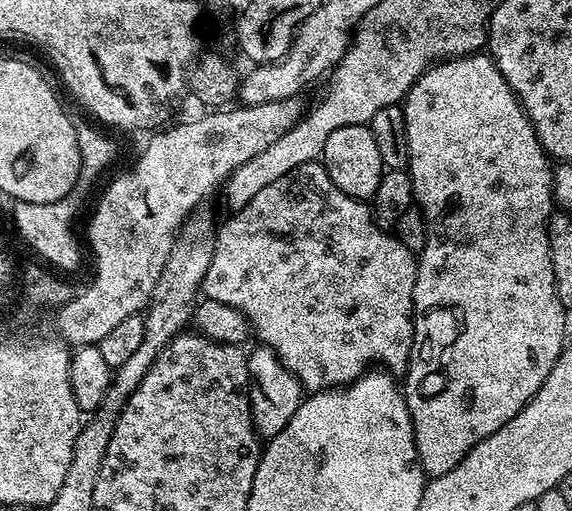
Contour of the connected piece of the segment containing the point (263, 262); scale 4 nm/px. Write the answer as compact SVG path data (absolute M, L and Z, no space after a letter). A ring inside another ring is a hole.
M311 161L282 175L282 179L274 179L270 187L262 187L262 191L258 191L258 195L254 195L254 199L250 199L246 207L235 210L231 216L232 218L224 226L219 226L216 234L216 249L212 252L210 267L204 276L203 296L209 301L226 303L226 307L237 309L248 322L254 337L257 337L255 340L261 345L271 347L281 363L300 380L301 390L314 394L322 389L351 385L353 381L369 372L375 366L372 365L375 361L380 364L377 366L383 367L393 375L403 374L407 370L408 362L412 360L416 339L414 287L416 286L417 254L412 253L399 237L389 230L388 234L384 230L387 228L378 224L373 210L365 202L346 195L346 191L339 189L334 179L330 179L330 175L324 170L323 164Z

